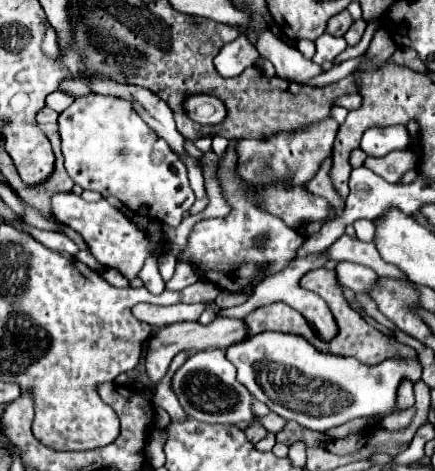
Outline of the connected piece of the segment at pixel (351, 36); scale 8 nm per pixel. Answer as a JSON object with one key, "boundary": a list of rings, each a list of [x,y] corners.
{"boundary":[[[363,19],[353,21],[353,25],[351,25],[351,27],[349,27],[349,31],[345,33],[345,41],[347,41],[347,43],[351,43],[351,45],[357,45],[357,43],[361,41],[361,37],[363,37],[365,27],[367,27],[367,23],[365,23]]]}

